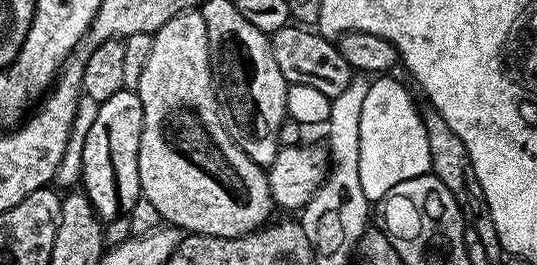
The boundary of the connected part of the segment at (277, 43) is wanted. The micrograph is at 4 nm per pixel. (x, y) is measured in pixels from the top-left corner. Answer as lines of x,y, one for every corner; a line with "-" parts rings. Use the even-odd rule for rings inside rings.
290,24
279,28
271,36
275,64
279,64
279,72
283,72
289,85
303,84
323,92
333,99
346,91
355,77
355,71
349,61
341,55
340,49
333,46
326,35
313,28
306,28
300,24

